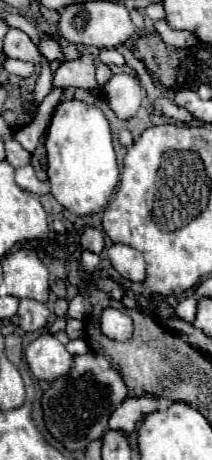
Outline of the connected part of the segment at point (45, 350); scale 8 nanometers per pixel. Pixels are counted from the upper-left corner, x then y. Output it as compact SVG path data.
M43 334L35 338L27 346L25 358L33 376L37 380L47 380L47 382L65 376L73 366L73 354L69 354L53 334Z

